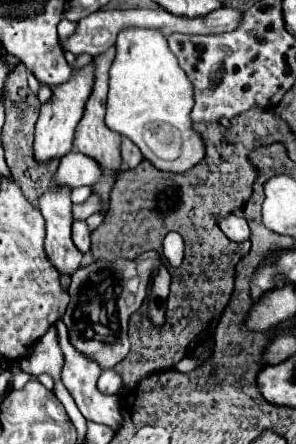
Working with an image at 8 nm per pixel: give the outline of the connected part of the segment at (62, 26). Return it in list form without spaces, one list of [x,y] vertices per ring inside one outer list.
[[[61,19],[61,23],[59,23],[59,27],[57,27],[57,35],[59,35],[59,41],[65,41],[73,31],[75,31],[75,27],[77,27],[77,23],[75,21],[69,21],[69,19]]]

